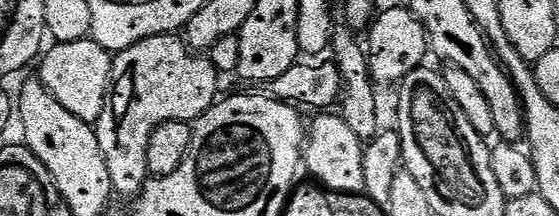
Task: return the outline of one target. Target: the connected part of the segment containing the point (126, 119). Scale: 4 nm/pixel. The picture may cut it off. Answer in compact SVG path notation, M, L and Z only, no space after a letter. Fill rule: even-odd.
M175 35L162 37L146 37L141 43L129 47L118 54L111 63L111 85L107 88L105 107L93 128L101 155L105 155L105 167L109 167L109 179L112 190L123 197L135 199L142 192L149 180L147 172L147 156L149 155L149 139L161 123L170 121L196 122L203 113L207 112L220 96L219 80L221 74L215 64L206 56L196 55L189 48L186 40Z

